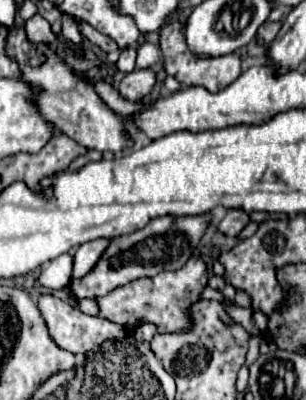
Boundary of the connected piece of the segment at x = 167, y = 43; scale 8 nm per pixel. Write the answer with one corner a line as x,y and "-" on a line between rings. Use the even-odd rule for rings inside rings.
170,21
168,25
162,27
162,31
160,31
160,51
162,51
162,65
164,65
166,73
172,75
174,79
178,79
184,87
200,85
200,87
216,93
216,91
228,87
242,71
240,69
240,57
236,53
222,55
222,57
210,57
210,59
194,57
186,47
182,25
178,21

